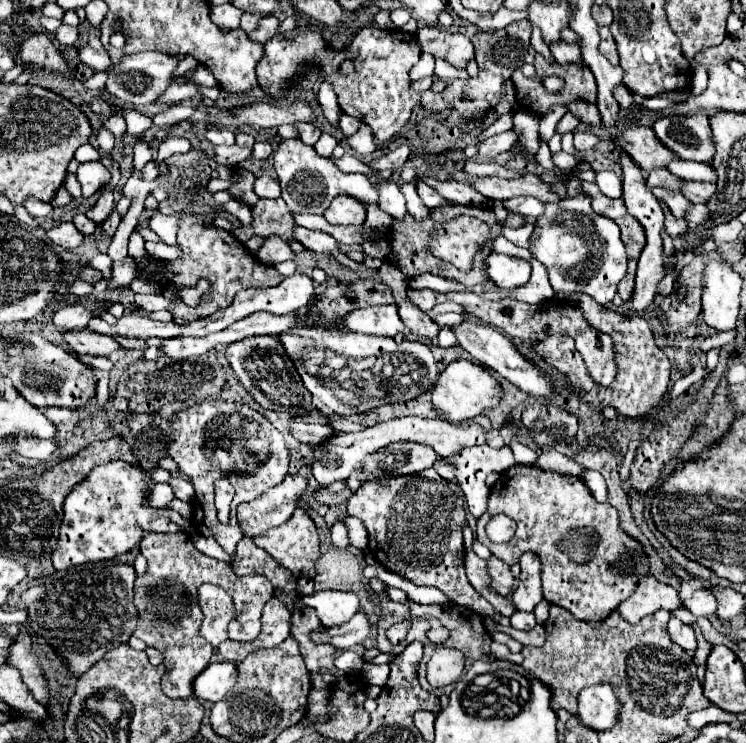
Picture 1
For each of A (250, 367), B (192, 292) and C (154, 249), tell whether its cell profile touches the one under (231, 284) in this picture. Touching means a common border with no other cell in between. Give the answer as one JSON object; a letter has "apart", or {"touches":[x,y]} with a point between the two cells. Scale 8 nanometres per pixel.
{"A":"apart","B":{"touches":[192,285]},"C":{"touches":[182,252]}}

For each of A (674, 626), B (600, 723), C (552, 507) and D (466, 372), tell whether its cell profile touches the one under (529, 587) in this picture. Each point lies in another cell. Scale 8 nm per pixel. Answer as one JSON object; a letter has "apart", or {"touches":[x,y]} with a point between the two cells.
{"A":"apart","B":"apart","C":{"touches":[541,568]},"D":"apart"}

